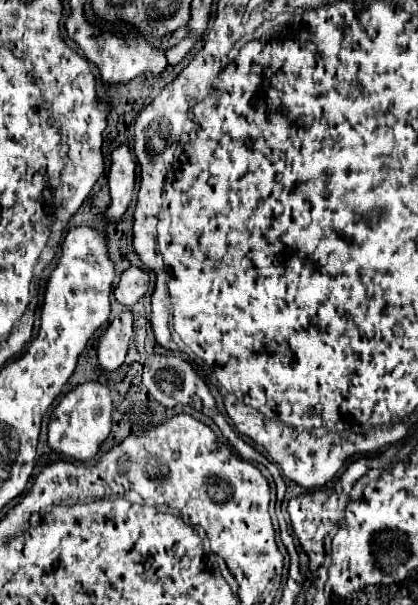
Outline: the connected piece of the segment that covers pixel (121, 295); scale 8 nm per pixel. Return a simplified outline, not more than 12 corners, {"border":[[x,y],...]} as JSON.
{"border":[[128,267],[114,295],[118,303],[132,305],[150,287],[148,273]]}

